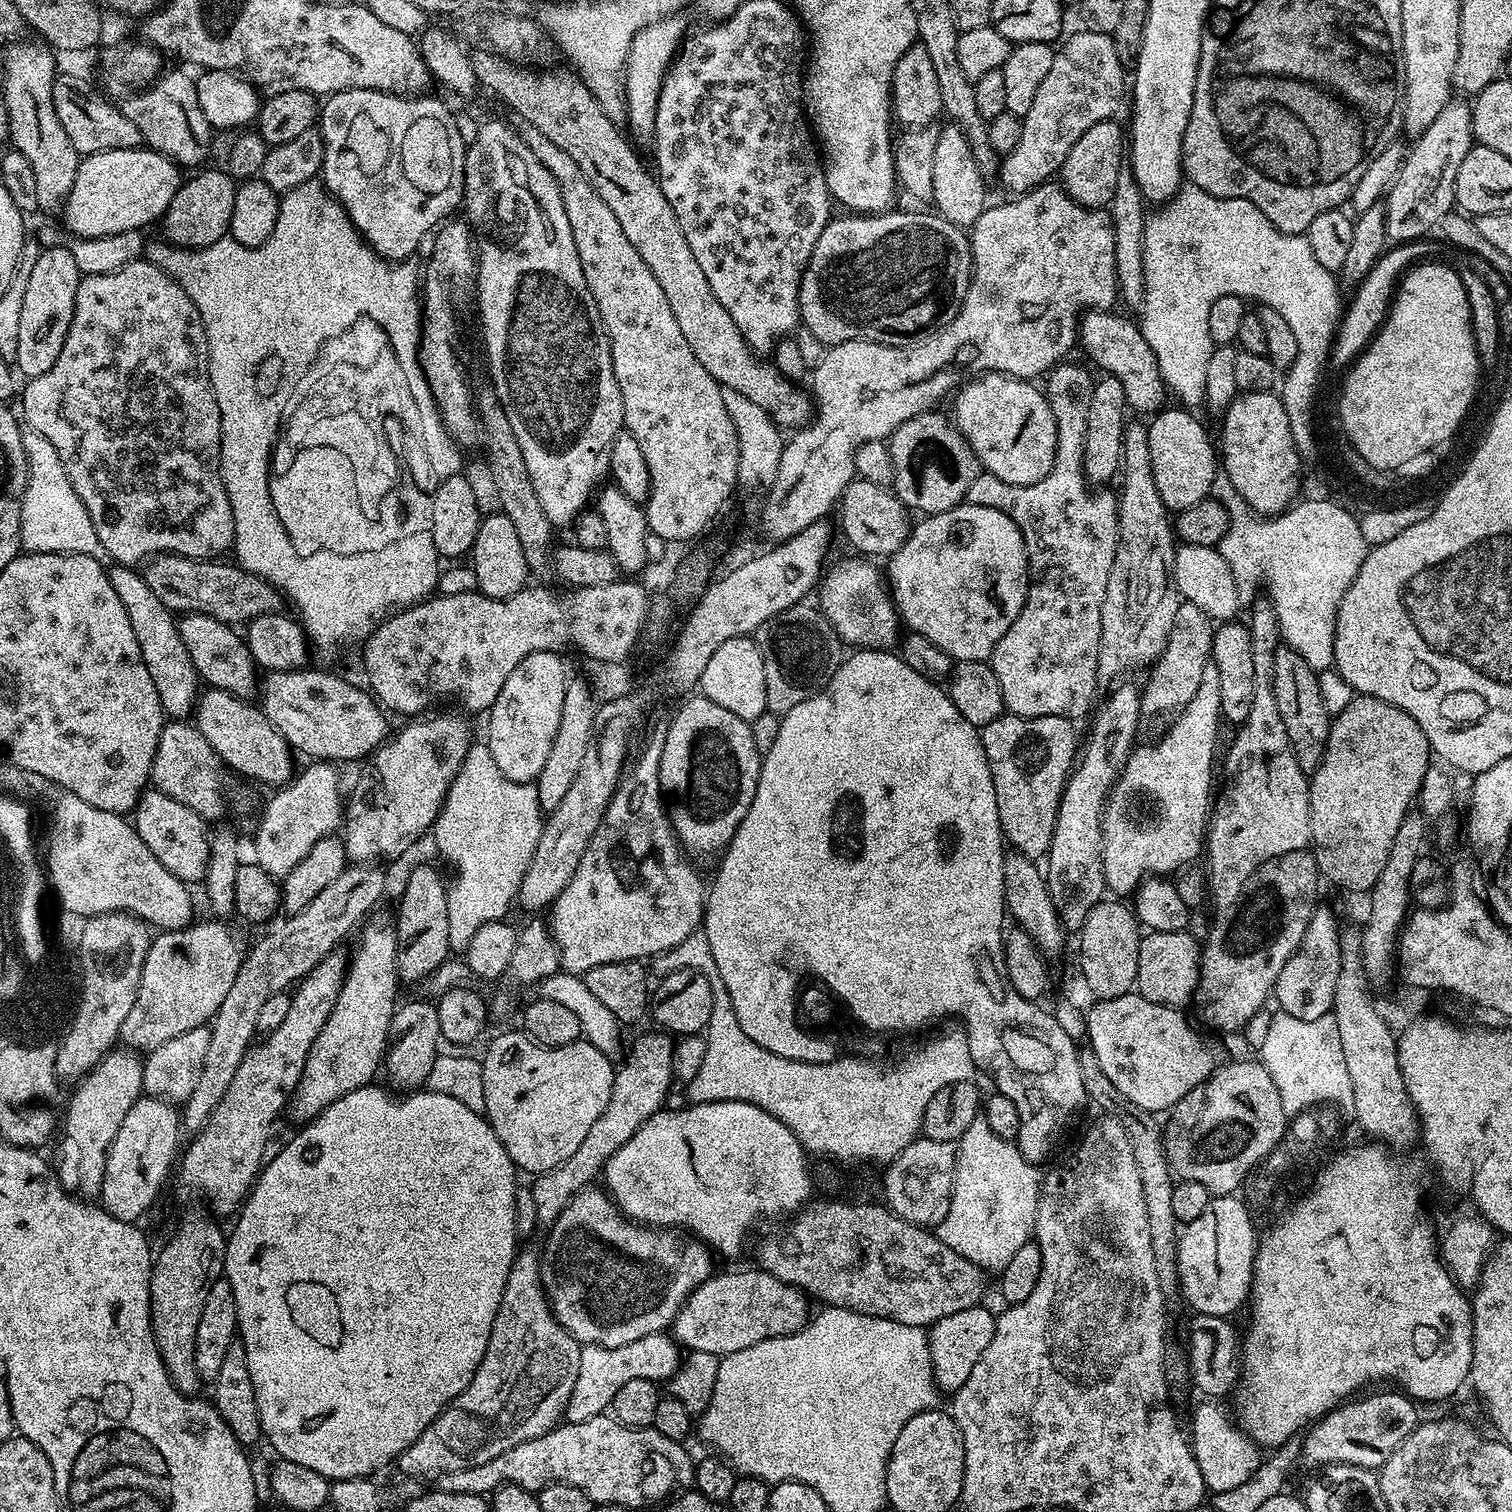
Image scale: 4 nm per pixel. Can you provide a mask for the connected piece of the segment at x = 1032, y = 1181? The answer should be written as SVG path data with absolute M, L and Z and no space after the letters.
M982 1118L970 1122L966 1134L962 1134L958 1141L956 1177L952 1183L950 1210L946 1218L942 1218L942 1222L935 1225L936 1237L946 1242L950 1250L962 1253L974 1246L982 1246L986 1250L990 1246L1004 1254L1009 1251L1010 1246L1029 1243L1036 1230L1041 1179L1041 1169L1030 1163L1013 1141L998 1138L998 1134L994 1134L994 1130L990 1130L990 1126L986 1126Z

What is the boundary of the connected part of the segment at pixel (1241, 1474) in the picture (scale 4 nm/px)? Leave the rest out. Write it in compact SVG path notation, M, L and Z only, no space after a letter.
M1204 1403L1206 1404L1192 1416L1192 1432L1190 1428L1192 1453L1198 1462L1198 1470L1202 1470L1204 1486L1209 1493L1233 1490L1258 1470L1262 1461L1262 1452L1249 1438L1247 1432L1234 1423L1233 1417L1229 1413L1228 1417L1216 1405L1219 1403Z

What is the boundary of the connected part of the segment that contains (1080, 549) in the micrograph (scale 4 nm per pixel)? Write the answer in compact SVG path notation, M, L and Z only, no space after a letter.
M1068 363L1057 364L1042 384L1056 423L1056 457L1050 474L1046 474L1042 482L1011 484L1002 482L993 472L981 470L978 478L970 482L966 500L1005 512L1022 530L1028 551L1028 597L1018 618L1014 618L1014 626L1010 626L1010 630L1002 634L998 646L994 646L990 661L994 674L998 674L998 686L1002 686L1005 709L1013 716L1066 716L1076 722L1079 716L1093 711L1092 699L1098 691L1096 675L1098 646L1102 642L1102 602L1106 598L1106 582L1110 582L1110 566L1114 566L1120 506L1115 491L1093 490L1084 476L1086 417L1090 411L1094 376L1082 365Z

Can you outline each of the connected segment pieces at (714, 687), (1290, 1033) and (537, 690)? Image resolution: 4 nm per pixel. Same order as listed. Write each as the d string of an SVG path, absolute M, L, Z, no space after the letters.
M739 636L730 638L730 642L722 642L722 646L710 654L710 662L706 662L706 670L702 670L698 688L710 702L718 702L718 706L730 710L730 714L749 722L768 711L766 670L762 670L762 654L755 639Z
M1279 1010L1273 1012L1258 1056L1281 1095L1284 1112L1293 1116L1312 1106L1329 1104L1341 1113L1353 1113L1354 1086L1347 1073L1335 1016L1328 1013L1308 1021Z
M559 651L532 652L506 678L506 686L498 693L487 713L488 749L494 754L494 762L511 780L519 784L535 781L536 775L550 758L550 746L554 746L554 734L558 734L558 722L562 718L564 697L564 660Z

